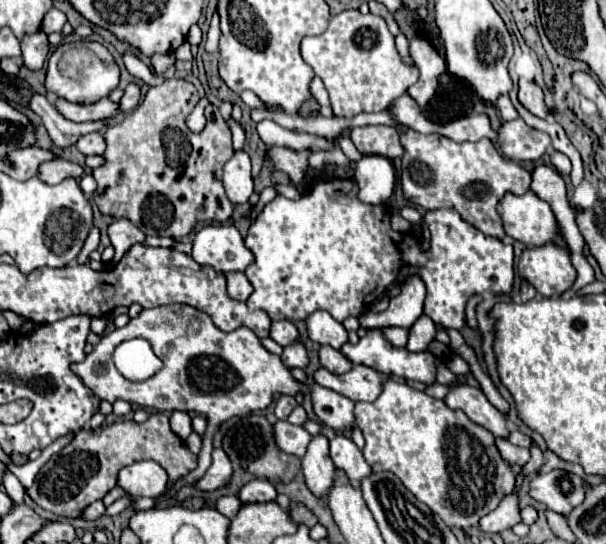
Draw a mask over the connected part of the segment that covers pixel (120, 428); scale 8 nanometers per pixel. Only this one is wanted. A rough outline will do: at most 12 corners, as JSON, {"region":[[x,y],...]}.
{"region":[[157,412],[75,440],[27,494],[81,518],[135,460],[155,460],[169,486],[197,456]]}

